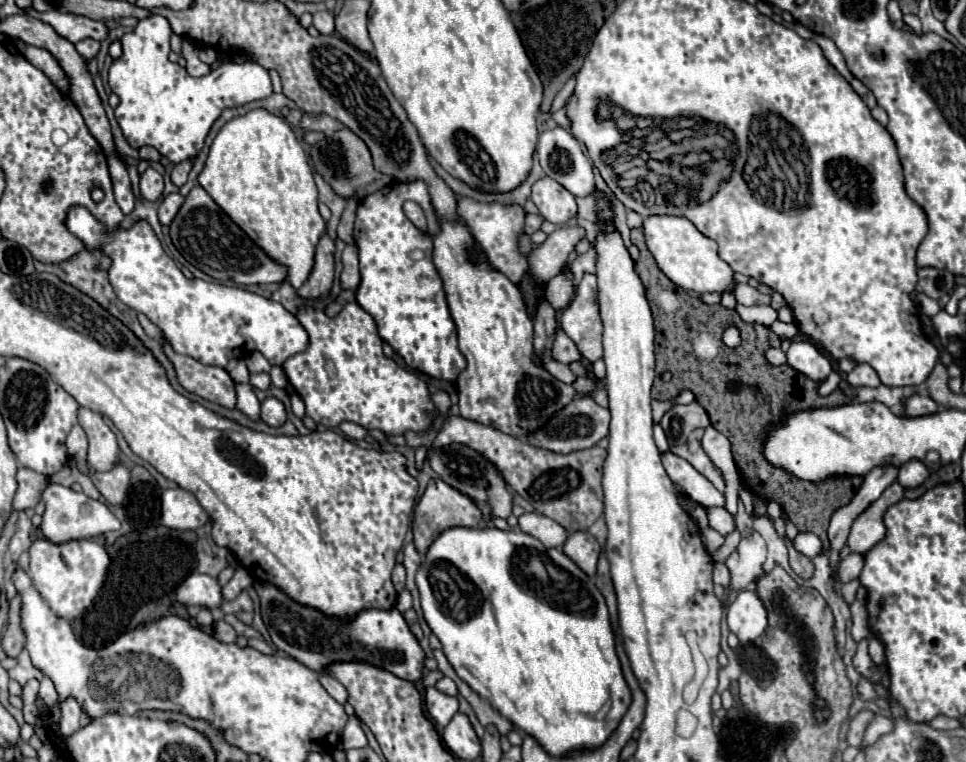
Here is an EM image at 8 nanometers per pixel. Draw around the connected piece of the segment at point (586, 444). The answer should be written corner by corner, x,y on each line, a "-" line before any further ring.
579,397
573,399
563,411
559,411
547,425
545,429
529,435
529,443
535,447
545,447
555,453
571,453
573,449
589,449
597,445
599,439
607,437
609,433
609,411
599,407
591,397

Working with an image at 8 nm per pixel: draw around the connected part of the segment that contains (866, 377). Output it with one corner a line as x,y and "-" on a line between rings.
859,363
849,375
847,381
851,385
869,385
869,387
877,387
881,381
877,377
877,371
873,371
873,367
869,367
867,363

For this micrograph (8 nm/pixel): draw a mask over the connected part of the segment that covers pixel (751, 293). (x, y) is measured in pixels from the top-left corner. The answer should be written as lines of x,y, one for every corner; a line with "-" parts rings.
735,285
735,299
743,305
769,305
771,303
771,295
763,295
757,289
753,289
751,285

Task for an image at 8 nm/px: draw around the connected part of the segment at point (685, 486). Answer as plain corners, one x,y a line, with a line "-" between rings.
671,451
661,453
661,455
663,455
661,457
663,467
667,469
667,475
671,477
677,493
691,497
703,507
723,507
725,505
723,493
719,493
711,481
707,481
697,469
693,469
691,463
687,463
685,459
681,459
679,455

